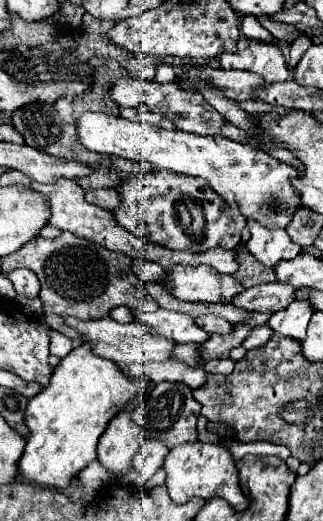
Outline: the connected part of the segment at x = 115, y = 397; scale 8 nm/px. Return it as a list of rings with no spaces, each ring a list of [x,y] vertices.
[[[83,342],[81,346],[73,348],[61,362],[57,364],[55,372],[51,374],[51,384],[43,388],[37,396],[29,400],[29,406],[25,410],[25,424],[29,426],[31,434],[27,438],[25,452],[19,462],[19,478],[31,480],[39,486],[47,488],[57,488],[65,490],[69,482],[89,464],[95,460],[95,450],[97,450],[97,440],[105,432],[109,420],[117,416],[145,386],[149,384],[149,378],[137,378],[137,376],[125,376],[121,368],[97,354],[93,354],[91,344]]]

